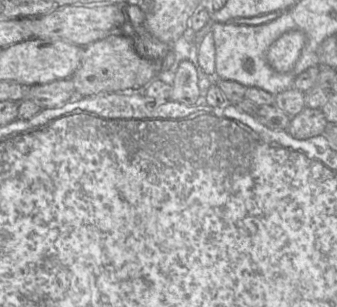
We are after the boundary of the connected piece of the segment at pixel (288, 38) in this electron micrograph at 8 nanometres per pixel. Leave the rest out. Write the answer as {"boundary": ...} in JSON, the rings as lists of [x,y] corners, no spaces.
{"boundary":[[[291,30],[282,34],[268,49],[267,62],[279,73],[293,69],[305,45],[306,36],[300,30]]]}

